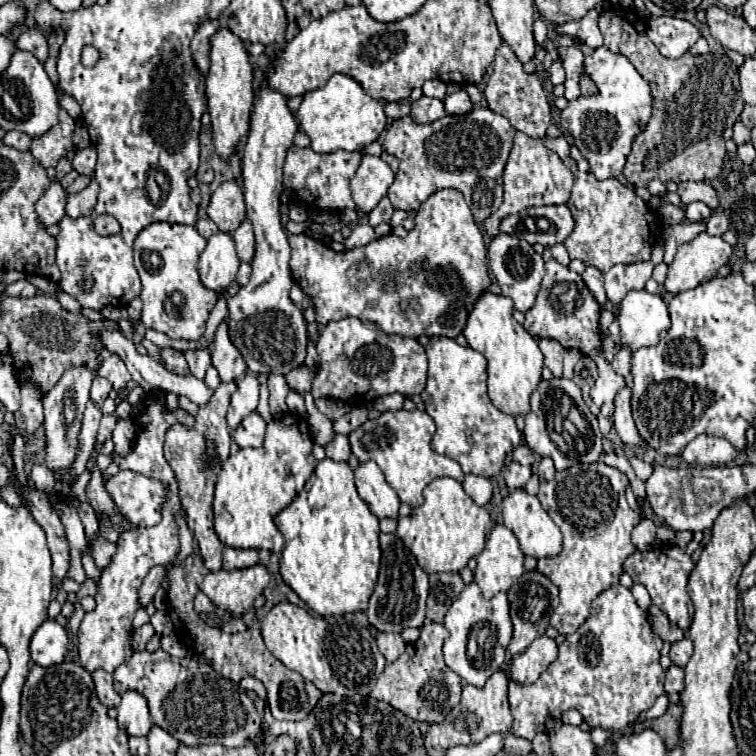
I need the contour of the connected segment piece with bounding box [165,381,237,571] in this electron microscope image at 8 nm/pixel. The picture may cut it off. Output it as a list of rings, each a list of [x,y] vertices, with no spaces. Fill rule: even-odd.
[[[221,383],[219,389],[215,389],[213,399],[209,405],[199,407],[199,415],[195,415],[195,425],[185,427],[185,425],[173,425],[167,431],[167,441],[165,441],[165,459],[173,467],[177,481],[179,481],[179,495],[181,495],[181,505],[187,513],[187,525],[195,537],[197,551],[209,571],[219,571],[221,569],[221,551],[223,543],[217,539],[215,529],[213,529],[213,487],[217,473],[221,469],[221,463],[229,457],[229,445],[231,445],[231,435],[229,427],[225,421],[225,413],[229,407],[229,399],[235,393],[237,383]]]

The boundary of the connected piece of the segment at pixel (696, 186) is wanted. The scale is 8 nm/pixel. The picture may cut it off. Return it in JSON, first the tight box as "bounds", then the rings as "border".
{"bounds":[677,181,719,209],"border":[[[687,181],[687,183],[679,183],[677,195],[681,197],[683,205],[689,205],[693,201],[703,201],[709,205],[709,209],[717,209],[719,207],[719,199],[717,199],[717,191],[709,185],[709,183],[695,183],[695,181]]]}

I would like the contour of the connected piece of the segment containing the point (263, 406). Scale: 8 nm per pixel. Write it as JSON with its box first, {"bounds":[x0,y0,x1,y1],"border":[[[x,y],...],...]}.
{"bounds":[256,384,274,423],"border":[[[266,384],[260,387],[260,398],[256,412],[258,412],[267,423],[270,423],[274,419],[269,410],[269,391]]]}

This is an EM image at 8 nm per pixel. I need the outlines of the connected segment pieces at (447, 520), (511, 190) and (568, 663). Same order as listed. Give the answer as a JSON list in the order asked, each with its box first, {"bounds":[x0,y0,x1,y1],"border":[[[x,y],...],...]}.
[{"bounds":[397,477,493,573],"border":[[[439,477],[423,489],[425,503],[411,511],[409,517],[399,519],[397,535],[411,549],[425,573],[459,573],[467,561],[481,553],[485,537],[493,527],[487,509],[479,507],[451,477]]]},{"bounds":[483,133,573,237],"border":[[[519,133],[515,135],[515,141],[513,141],[513,149],[509,153],[509,159],[507,159],[507,165],[505,165],[505,195],[503,195],[503,203],[501,207],[491,213],[483,227],[485,231],[495,237],[499,233],[499,223],[511,215],[511,213],[519,213],[519,211],[525,211],[529,207],[535,207],[535,205],[561,205],[561,203],[567,203],[569,197],[571,197],[571,187],[573,187],[573,173],[563,165],[563,161],[559,159],[559,155],[551,149],[547,149],[543,145],[541,139],[537,137],[529,137],[525,133]]]},{"bounds":[509,585,665,739],"border":[[[613,585],[593,601],[593,611],[587,621],[559,645],[559,657],[553,661],[533,685],[519,685],[509,681],[509,707],[513,713],[513,735],[533,739],[537,733],[551,733],[561,727],[561,715],[567,709],[577,709],[589,727],[607,727],[613,733],[637,721],[637,715],[649,709],[659,695],[663,695],[665,671],[660,664],[663,641],[647,621],[647,613],[639,607],[631,591],[623,585]]]}]

